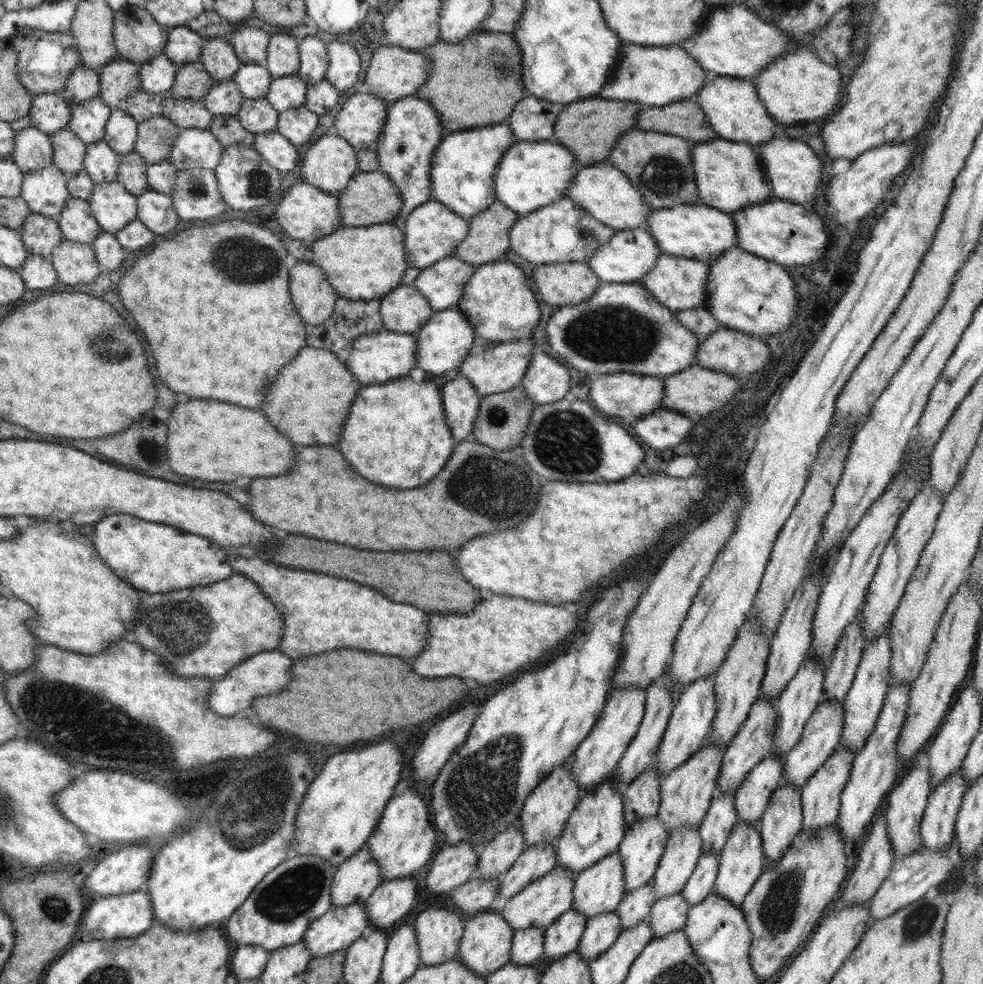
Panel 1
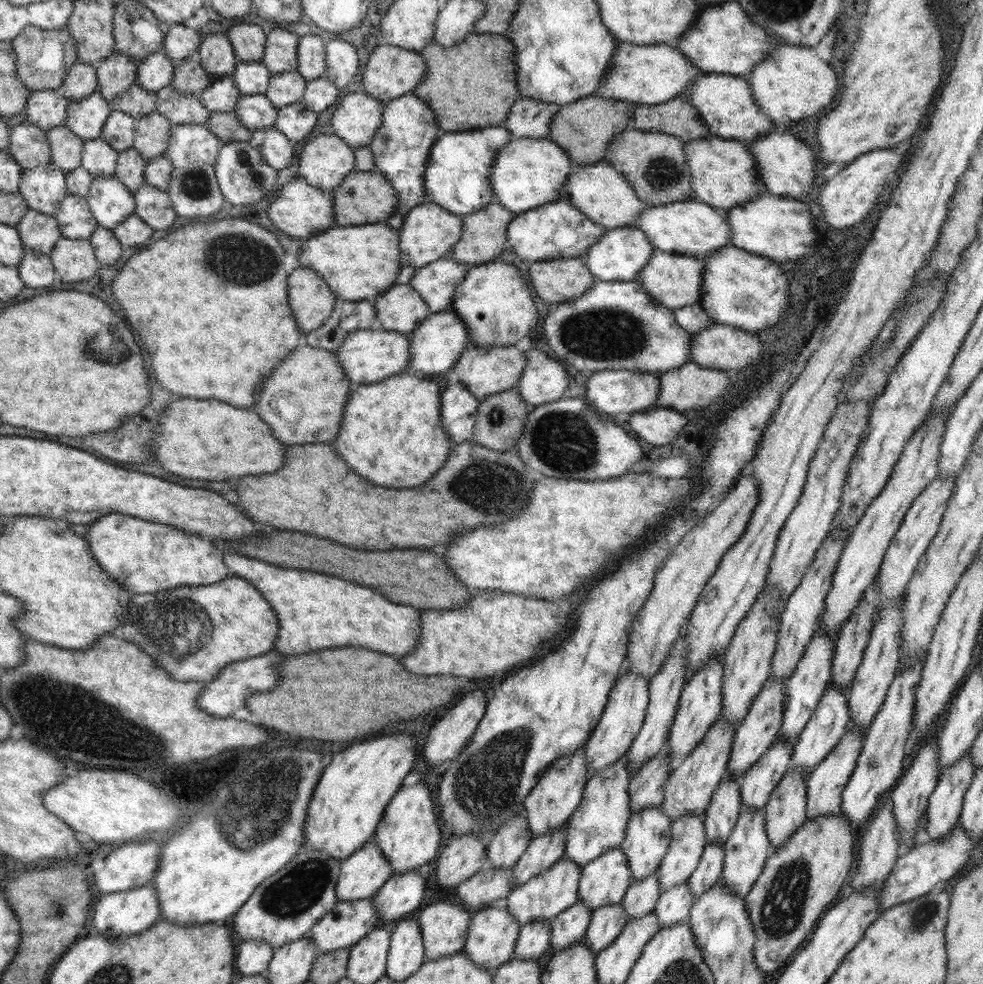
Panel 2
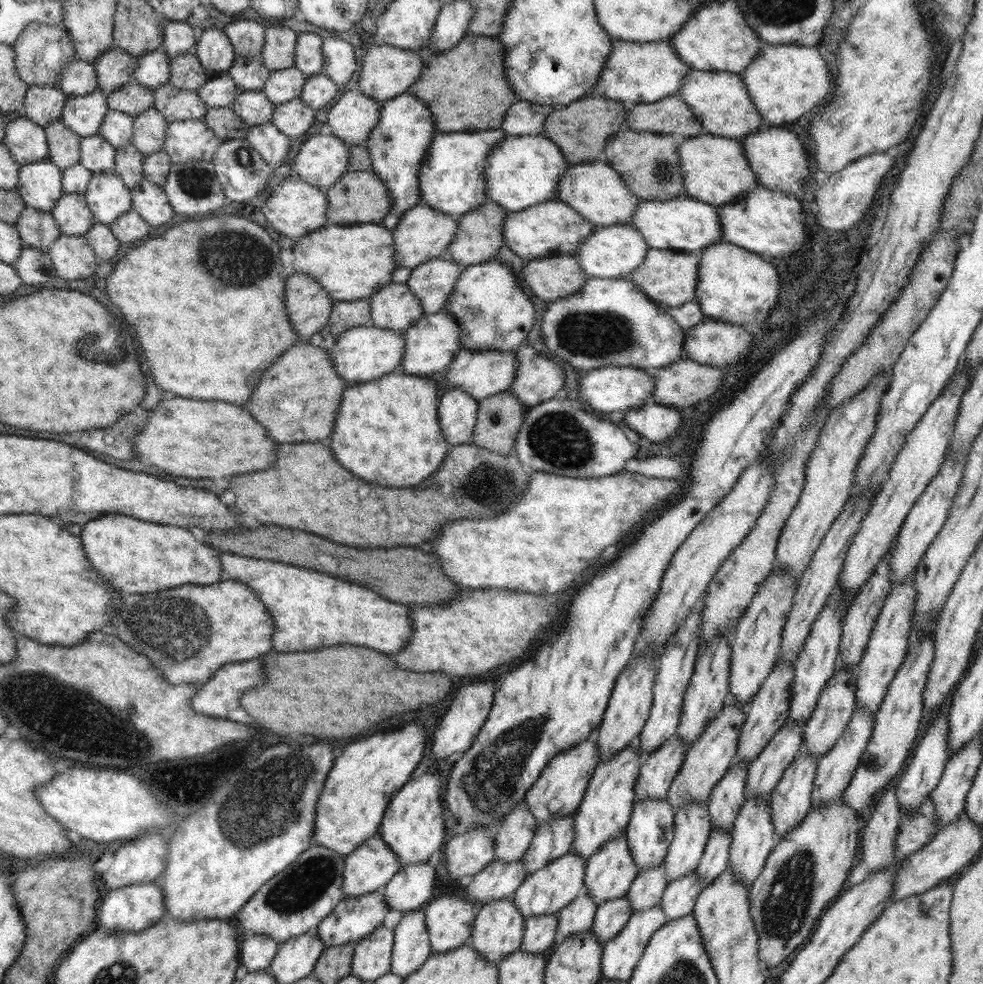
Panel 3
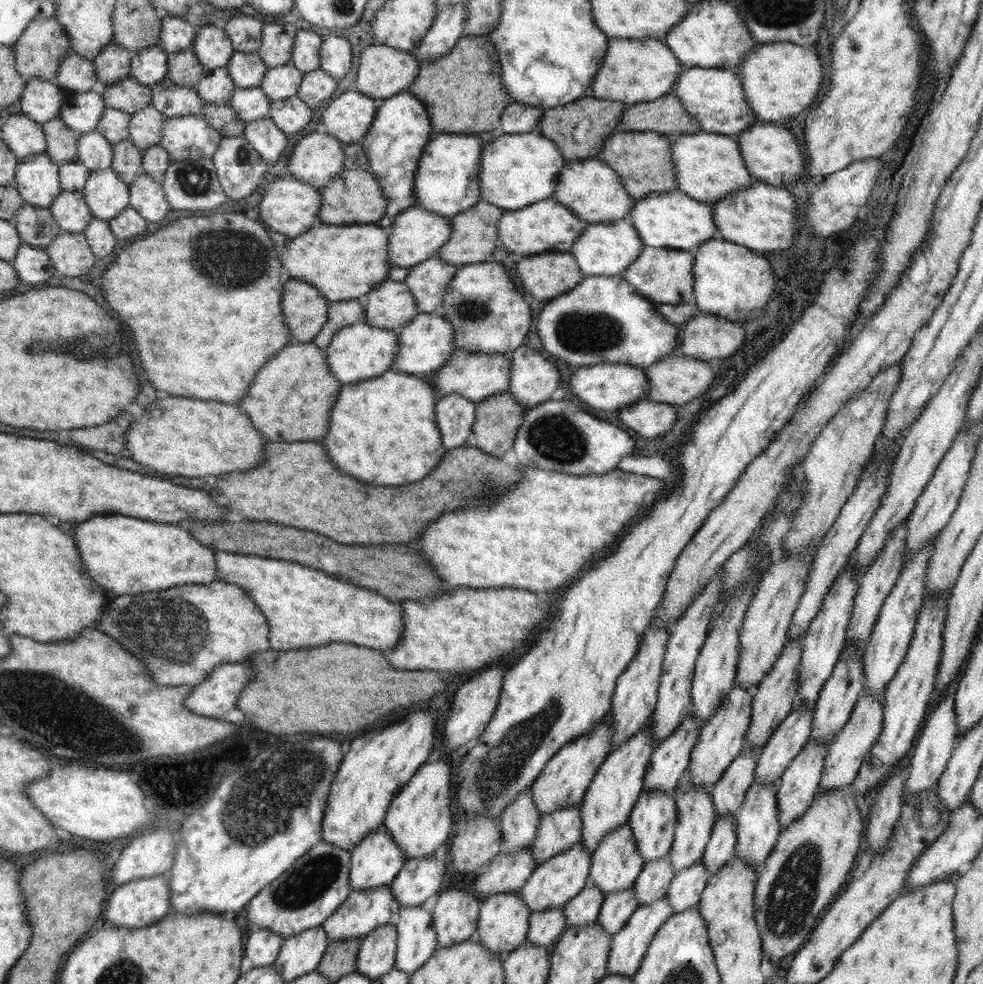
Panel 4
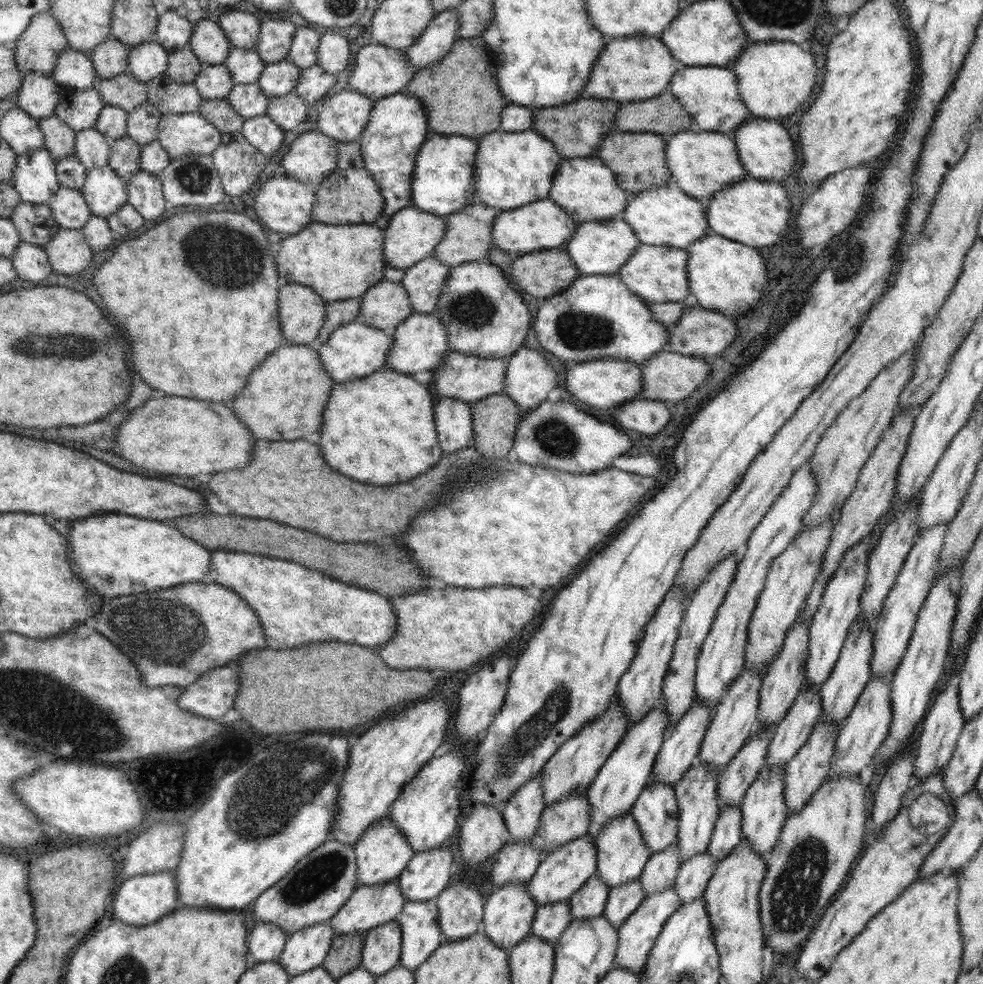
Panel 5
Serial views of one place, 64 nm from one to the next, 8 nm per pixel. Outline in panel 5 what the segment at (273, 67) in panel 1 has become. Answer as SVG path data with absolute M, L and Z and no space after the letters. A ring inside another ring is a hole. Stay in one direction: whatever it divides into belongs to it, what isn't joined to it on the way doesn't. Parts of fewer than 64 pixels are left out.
M285 18L264 19L260 22L259 41L254 48L259 57L265 63L270 64L287 59L297 27L291 21L286 21Z

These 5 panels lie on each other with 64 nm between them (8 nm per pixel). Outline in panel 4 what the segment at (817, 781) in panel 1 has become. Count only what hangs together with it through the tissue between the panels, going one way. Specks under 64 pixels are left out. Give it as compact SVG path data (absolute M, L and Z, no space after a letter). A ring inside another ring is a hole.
M865 694L856 702L850 720L828 745L828 754L824 759L824 766L818 785L818 794L826 791L836 791L838 786L850 785L858 774L864 756L876 742L883 723L883 694Z

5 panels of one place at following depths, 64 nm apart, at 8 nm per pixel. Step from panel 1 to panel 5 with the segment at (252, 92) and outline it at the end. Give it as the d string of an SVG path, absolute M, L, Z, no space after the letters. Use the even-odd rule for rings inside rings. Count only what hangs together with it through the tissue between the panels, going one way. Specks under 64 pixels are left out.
M231 47L225 65L228 67L235 84L252 84L258 82L265 62L254 49Z

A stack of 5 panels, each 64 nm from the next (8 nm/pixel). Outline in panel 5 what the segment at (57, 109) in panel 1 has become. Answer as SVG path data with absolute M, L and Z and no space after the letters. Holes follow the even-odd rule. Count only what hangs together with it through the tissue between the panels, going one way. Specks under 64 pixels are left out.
M31 70L22 75L22 84L17 92L18 107L39 121L55 114L65 88L51 76Z

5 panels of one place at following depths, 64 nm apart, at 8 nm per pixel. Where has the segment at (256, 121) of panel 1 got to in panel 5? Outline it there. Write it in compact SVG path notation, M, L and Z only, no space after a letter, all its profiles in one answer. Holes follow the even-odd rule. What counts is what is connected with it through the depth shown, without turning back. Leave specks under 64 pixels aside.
M258 83L235 84L227 96L232 109L243 119L266 115L269 96L266 96Z

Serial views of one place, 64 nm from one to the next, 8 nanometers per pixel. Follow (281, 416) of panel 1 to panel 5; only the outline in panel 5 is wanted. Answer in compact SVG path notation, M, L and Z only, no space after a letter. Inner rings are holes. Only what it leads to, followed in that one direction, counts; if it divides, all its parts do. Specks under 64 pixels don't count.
M285 343L279 346L258 368L252 372L246 388L234 400L232 408L240 420L250 428L258 440L298 440L314 432L320 432L322 412L328 404L330 390L335 382L320 364L320 357L315 345L292 345Z

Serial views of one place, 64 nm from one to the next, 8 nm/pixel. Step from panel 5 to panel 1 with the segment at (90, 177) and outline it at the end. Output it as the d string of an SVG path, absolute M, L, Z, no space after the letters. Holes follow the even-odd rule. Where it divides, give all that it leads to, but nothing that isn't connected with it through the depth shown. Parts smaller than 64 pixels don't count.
M117 180L93 183L88 202L99 228L113 235L137 218L137 196Z

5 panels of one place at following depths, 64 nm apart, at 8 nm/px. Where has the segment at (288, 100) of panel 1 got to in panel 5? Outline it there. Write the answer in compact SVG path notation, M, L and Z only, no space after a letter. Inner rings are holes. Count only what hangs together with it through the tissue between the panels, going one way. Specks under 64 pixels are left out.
M288 58L274 64L268 62L257 83L266 96L284 96L295 90L300 71Z

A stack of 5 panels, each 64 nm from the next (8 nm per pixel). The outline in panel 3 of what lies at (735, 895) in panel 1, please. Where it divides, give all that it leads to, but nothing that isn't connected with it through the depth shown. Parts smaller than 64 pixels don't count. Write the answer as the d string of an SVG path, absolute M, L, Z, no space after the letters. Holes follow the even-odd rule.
M770 796L758 799L745 798L744 805L738 812L738 817L731 829L732 844L730 844L729 868L737 878L750 888L756 877L762 872L768 856L780 843L781 837L774 832L772 817L770 817Z

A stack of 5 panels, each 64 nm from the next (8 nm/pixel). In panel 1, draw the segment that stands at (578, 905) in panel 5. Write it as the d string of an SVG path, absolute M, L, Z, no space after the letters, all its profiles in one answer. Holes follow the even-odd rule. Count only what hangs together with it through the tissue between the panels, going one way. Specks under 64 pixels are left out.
M573 908L558 917L550 927L544 930L544 958L552 962L576 951L587 922L588 919Z

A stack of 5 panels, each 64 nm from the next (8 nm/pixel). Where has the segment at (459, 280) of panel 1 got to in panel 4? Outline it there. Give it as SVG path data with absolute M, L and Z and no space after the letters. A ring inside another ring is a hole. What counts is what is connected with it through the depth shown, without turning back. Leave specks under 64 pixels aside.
M438 256L430 257L410 268L403 283L410 289L419 313L437 314L458 267Z

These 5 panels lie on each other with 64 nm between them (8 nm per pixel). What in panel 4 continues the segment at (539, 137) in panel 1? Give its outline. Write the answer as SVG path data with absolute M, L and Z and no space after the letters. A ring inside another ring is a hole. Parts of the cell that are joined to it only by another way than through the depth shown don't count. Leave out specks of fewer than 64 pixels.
M512 102L504 110L498 132L504 134L522 134L537 132L544 109L529 104Z

